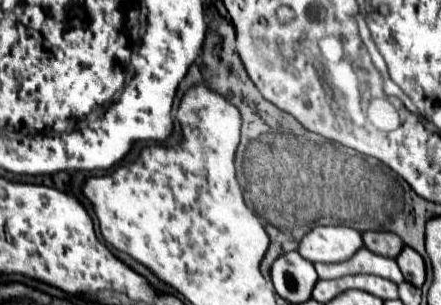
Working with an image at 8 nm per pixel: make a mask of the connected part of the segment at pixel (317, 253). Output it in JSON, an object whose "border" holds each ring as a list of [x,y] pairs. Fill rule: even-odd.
{"border":[[[318,226],[308,232],[298,252],[310,262],[342,262],[362,248],[362,234],[348,226]]]}

